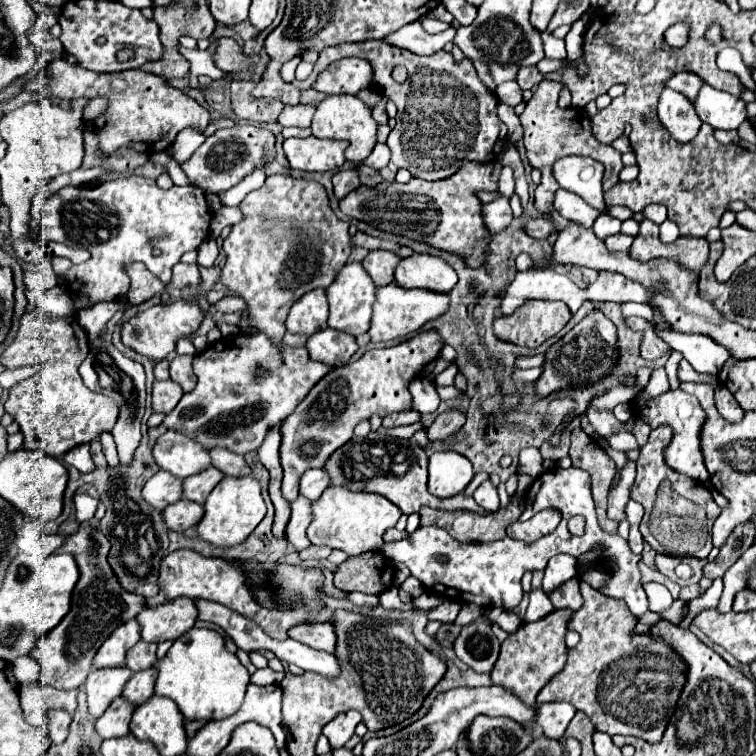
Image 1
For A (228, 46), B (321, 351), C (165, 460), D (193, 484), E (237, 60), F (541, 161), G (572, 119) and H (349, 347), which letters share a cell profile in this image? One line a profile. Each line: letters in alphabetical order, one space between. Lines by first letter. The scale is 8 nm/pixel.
A E
B H
C
D
F G

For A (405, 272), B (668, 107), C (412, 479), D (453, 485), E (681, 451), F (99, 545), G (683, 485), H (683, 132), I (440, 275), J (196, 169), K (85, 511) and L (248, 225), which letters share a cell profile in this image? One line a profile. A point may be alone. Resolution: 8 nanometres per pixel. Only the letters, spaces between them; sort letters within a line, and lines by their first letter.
A I
B H
C
D
E
F
G
J
K
L

